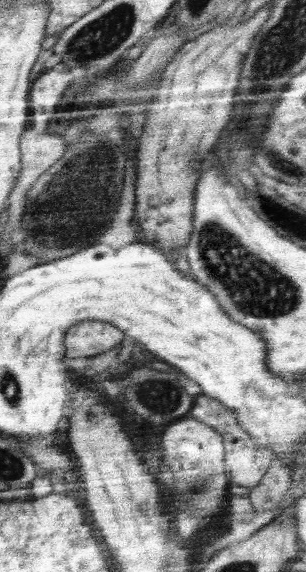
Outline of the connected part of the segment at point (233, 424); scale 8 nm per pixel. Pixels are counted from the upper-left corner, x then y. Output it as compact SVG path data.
M204 394L198 396L196 404L190 410L192 418L211 426L222 435L225 443L225 464L229 466L230 474L233 475L232 485L235 490L248 494L248 491L257 488L258 484L264 480L265 473L269 466L273 464L274 452L272 448L262 448L253 435L248 434L242 427L238 419L238 414L226 406L225 403L218 402L216 398L210 398Z

